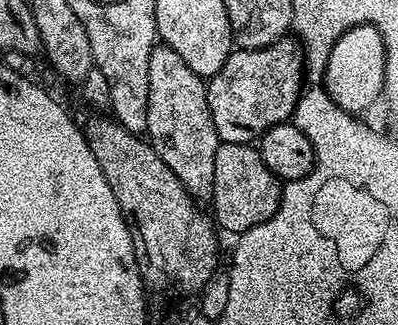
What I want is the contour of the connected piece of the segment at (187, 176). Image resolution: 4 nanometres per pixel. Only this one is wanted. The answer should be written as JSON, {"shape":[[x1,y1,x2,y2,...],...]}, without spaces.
{"shape":[[156,43,149,54,149,114,146,139,151,149,177,174,187,193,197,202,210,201,213,194,213,158,220,138,213,126,204,77,193,74,168,44]]}

